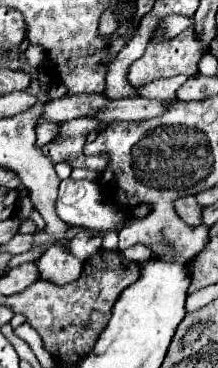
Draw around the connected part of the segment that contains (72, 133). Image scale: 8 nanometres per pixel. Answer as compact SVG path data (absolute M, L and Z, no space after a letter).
M74 118L70 122L62 122L58 124L56 138L46 146L42 146L42 150L48 158L52 158L52 162L70 160L74 168L88 168L88 162L84 160L82 154L84 138L94 128L106 128L106 126L108 124L102 124L98 120L88 120L88 118Z

